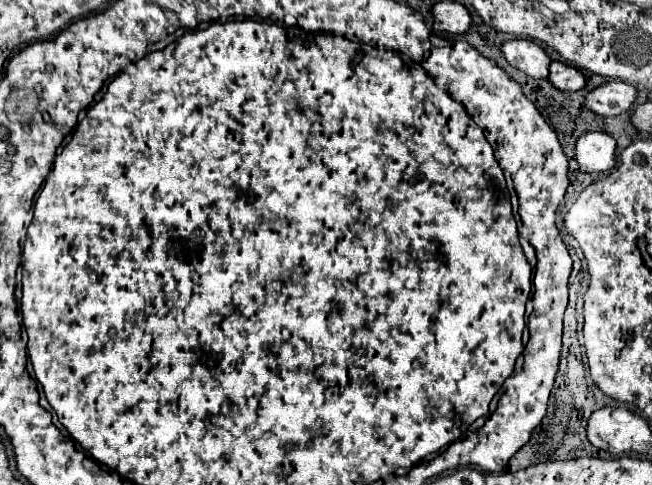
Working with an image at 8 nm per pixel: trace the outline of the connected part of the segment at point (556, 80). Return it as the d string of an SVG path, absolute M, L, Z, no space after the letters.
M551 62L547 80L559 90L579 90L585 86L583 72L573 66L567 66L563 62Z

